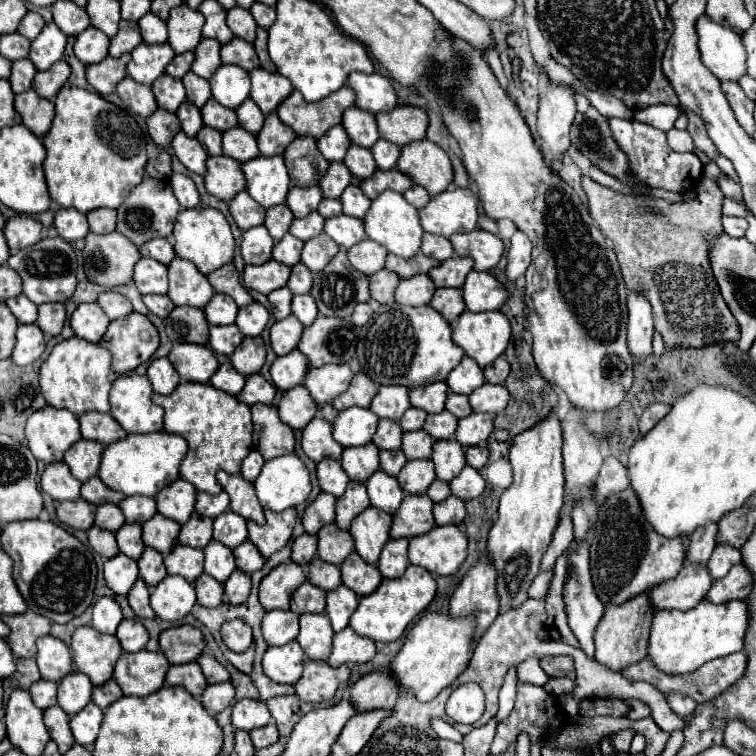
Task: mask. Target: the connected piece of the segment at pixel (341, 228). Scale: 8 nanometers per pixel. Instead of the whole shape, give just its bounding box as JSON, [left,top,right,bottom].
[324,214,366,250]

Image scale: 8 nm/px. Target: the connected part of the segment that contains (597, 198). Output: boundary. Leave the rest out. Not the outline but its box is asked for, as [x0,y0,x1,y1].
[582,176,740,350]

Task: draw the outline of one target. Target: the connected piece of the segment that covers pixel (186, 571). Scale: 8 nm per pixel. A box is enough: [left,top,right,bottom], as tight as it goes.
[164,544,204,582]

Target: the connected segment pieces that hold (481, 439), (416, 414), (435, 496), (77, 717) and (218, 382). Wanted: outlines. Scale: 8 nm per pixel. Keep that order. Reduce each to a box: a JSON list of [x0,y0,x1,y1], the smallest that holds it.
[[456,412,494,446],[400,408,426,432],[426,480,450,502],[70,702,104,748],[210,362,246,396]]

